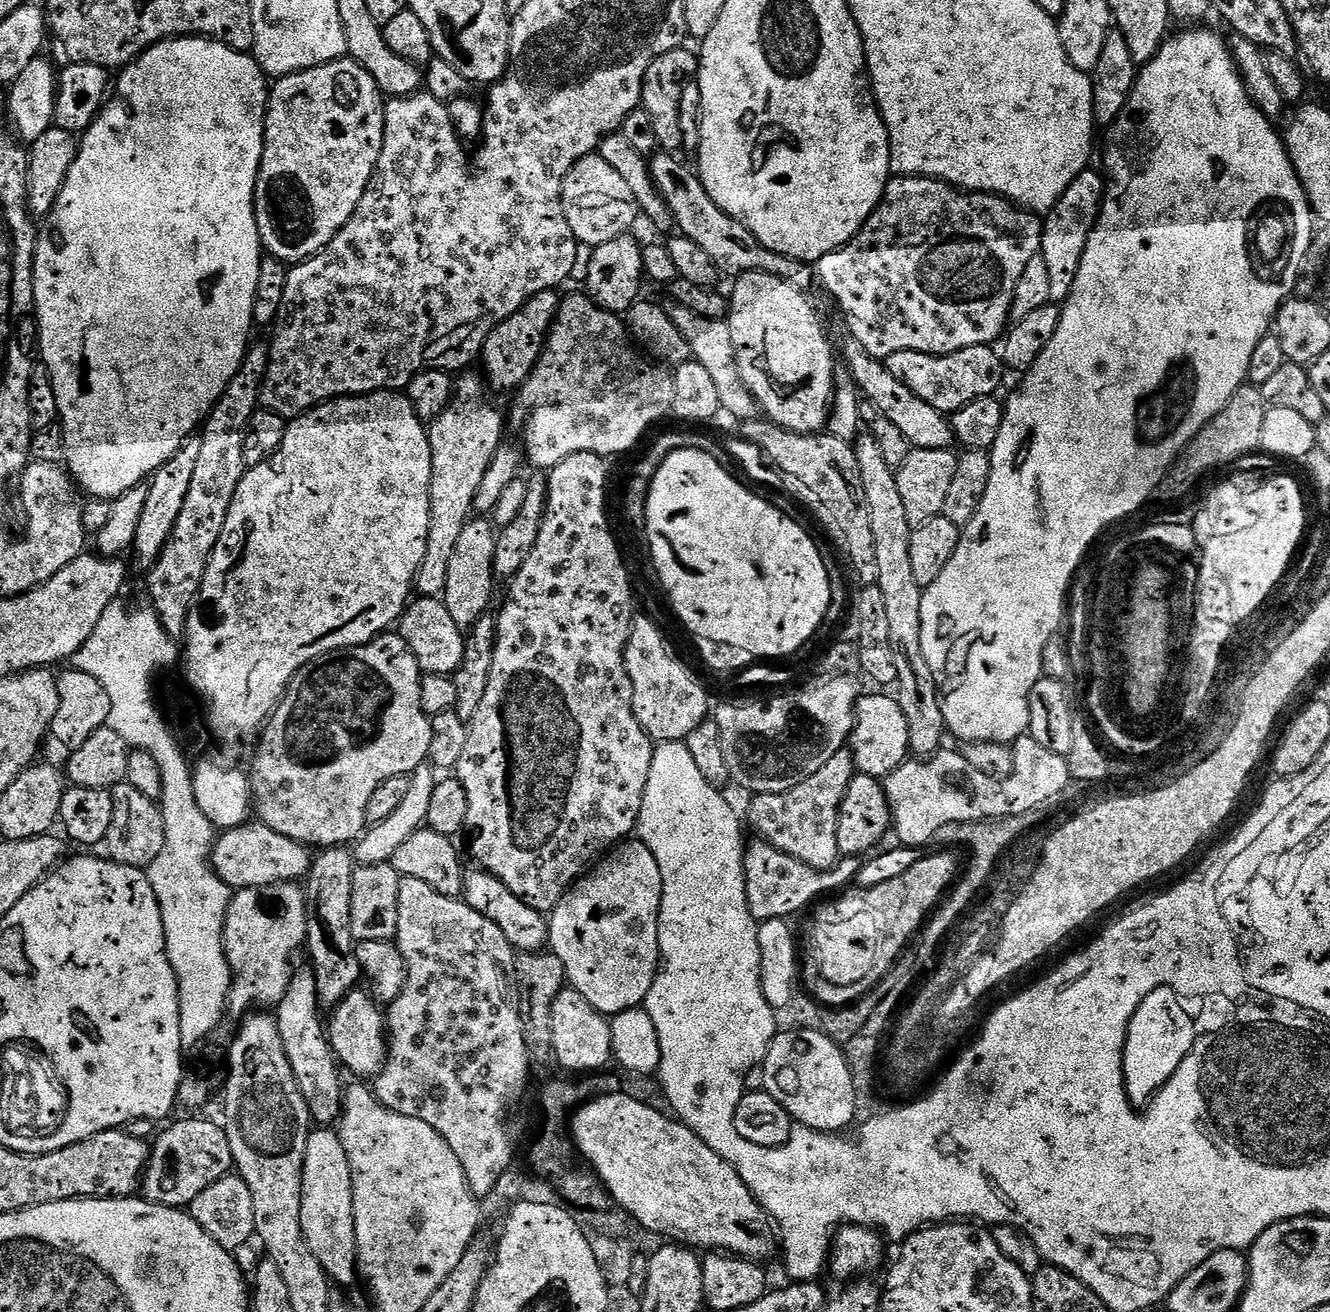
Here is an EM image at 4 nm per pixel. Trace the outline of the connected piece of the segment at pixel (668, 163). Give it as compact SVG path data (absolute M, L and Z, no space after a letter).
M672 154L653 155L650 171L679 235L698 242L698 246L702 246L702 250L706 250L707 256L714 261L714 266L718 266L721 273L728 275L729 272L729 277L735 278L744 272L765 272L774 274L801 290L808 290L812 280L814 284L813 269L805 261L792 260L789 256L771 252L766 246L762 246L762 242L758 242L758 238L754 238L754 234L750 234L750 230L746 230L742 222L730 218L730 214L723 212L714 202L714 198L706 194L699 175L676 159L680 158Z

